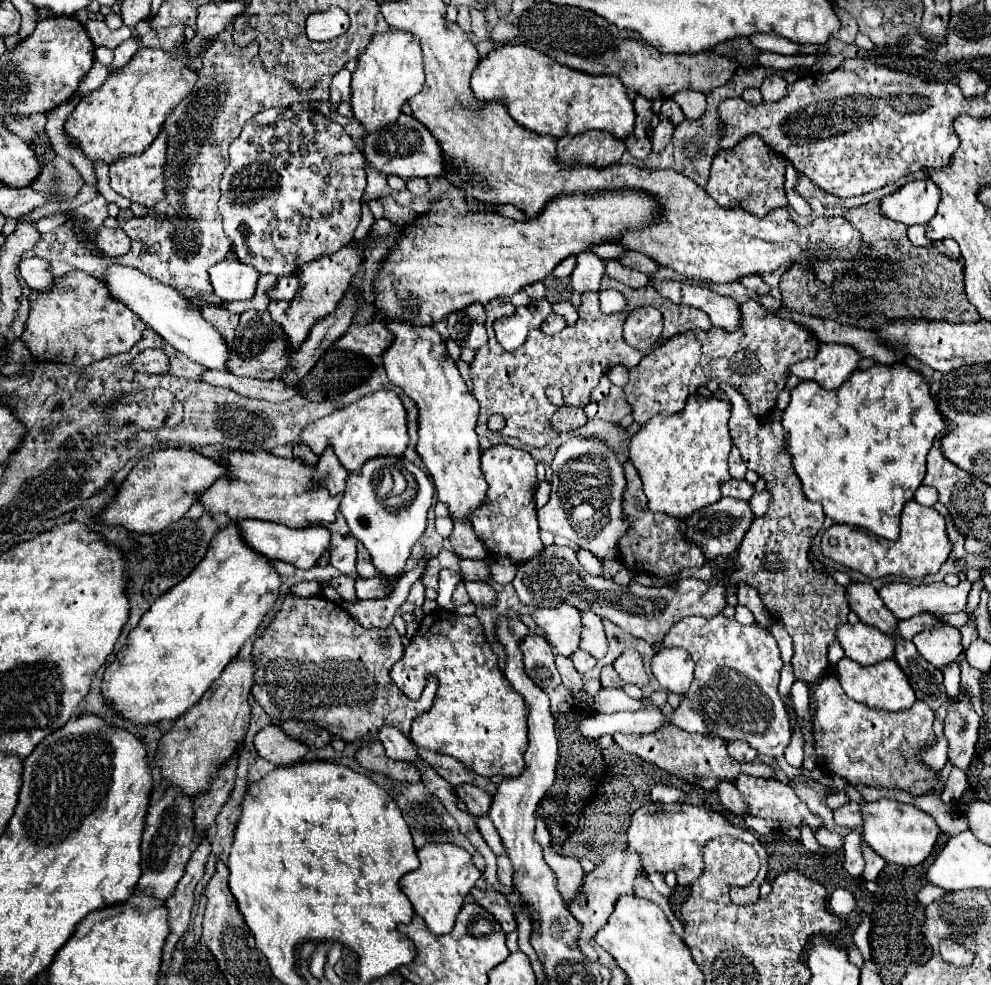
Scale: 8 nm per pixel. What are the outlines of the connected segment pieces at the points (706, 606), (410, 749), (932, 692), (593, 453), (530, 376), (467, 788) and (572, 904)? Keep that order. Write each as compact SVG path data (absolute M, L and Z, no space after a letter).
M550 545L536 557L536 561L528 561L528 565L518 565L516 577L512 581L520 601L530 607L556 607L568 603L580 611L588 609L594 611L598 617L612 621L614 625L622 627L630 635L652 643L662 643L668 629L690 615L700 617L714 617L726 607L726 583L728 573L720 571L720 583L710 585L700 579L680 579L674 585L666 587L644 587L638 583L618 585L614 581L606 581L602 577L592 577L578 561L576 553L568 547Z
M382 727L378 731L378 739L386 747L386 755L390 759L394 759L394 761L408 761L408 763L418 759L416 745L406 735L402 735L396 727Z
M896 639L894 659L906 673L916 697L920 701L926 701L932 711L938 711L940 705L944 705L948 701L946 689L942 685L942 671L936 669L934 665L930 665L928 661L924 661L912 641Z
M576 435L558 449L552 469L550 501L538 509L540 529L574 541L598 559L618 559L616 541L628 531L622 517L622 491L626 487L622 463L602 441Z
M608 275L602 277L600 291L606 289L618 289L624 293L628 299L628 305L622 313L616 315L604 315L598 307L598 291L596 293L582 293L582 303L578 307L578 321L576 325L568 325L564 331L560 331L554 337L542 335L540 329L532 329L524 341L522 347L516 351L506 351L494 337L492 323L500 317L508 317L512 311L512 303L504 299L492 299L486 303L486 331L488 331L488 345L480 347L476 351L476 359L470 365L470 377L474 383L472 395L476 397L480 405L480 417L476 425L478 435L490 437L490 431L486 427L486 421L492 413L500 413L506 419L506 427L500 431L504 437L518 437L524 445L528 447L544 447L548 445L558 433L552 429L550 419L552 413L556 413L558 407L554 407L546 395L544 389L554 385L562 389L564 395L564 405L574 405L574 407L584 407L590 403L590 393L598 385L598 379L610 371L616 365L624 365L628 369L636 367L638 361L646 355L642 351L636 353L634 347L630 347L624 337L622 329L628 319L628 315L638 309L638 307L656 307L658 311L664 311L664 331L658 339L658 343L664 343L672 339L674 335L686 333L690 329L702 329L708 331L712 327L710 317L694 307L688 305L676 305L672 301L664 301L660 293L656 293L656 287L650 283L648 287L632 289L622 285L616 279L610 279Z
M460 785L460 787L456 787L456 795L460 801L464 801L468 805L468 813L472 817L486 815L492 805L492 795L488 795L484 789L480 789L476 785Z
M616 851L616 853L608 855L600 865L596 865L594 871L590 871L590 873L584 875L580 893L576 895L576 899L572 899L572 901L566 903L568 909L570 909L570 913L576 919L580 919L580 923L582 923L583 929L580 934L580 949L584 951L586 957L596 959L596 951L590 945L590 941L596 935L598 929L606 924L604 919L610 917L610 914L614 910L616 899L620 895L634 894L634 877L640 875L640 869L642 869L640 855L628 853L628 851Z

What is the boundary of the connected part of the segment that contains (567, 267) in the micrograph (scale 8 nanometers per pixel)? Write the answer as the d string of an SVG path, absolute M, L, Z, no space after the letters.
M570 255L570 257L566 257L566 259L552 271L552 275L554 275L554 277L570 277L570 273L572 273L574 267L576 267L576 255Z

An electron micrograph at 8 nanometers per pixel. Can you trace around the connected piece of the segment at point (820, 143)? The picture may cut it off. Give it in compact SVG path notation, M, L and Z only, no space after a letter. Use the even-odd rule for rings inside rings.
M846 59L844 65L832 73L824 73L824 75L806 75L806 77L800 77L796 83L788 85L788 93L782 101L776 101L776 103L758 103L758 105L752 105L752 103L746 103L742 97L732 97L732 99L724 99L720 105L718 105L718 117L720 117L720 149L726 151L726 149L732 149L738 145L738 141L742 141L744 137L748 135L760 135L768 147L772 147L774 151L778 151L780 155L784 155L786 159L792 161L792 165L796 167L798 173L806 175L810 181L814 181L820 189L824 189L826 193L830 195L836 195L836 197L856 197L856 195L864 195L864 193L870 193L870 191L876 191L888 183L894 183L898 181L900 177L904 177L906 173L912 173L912 171L920 171L920 169L932 169L932 167L938 167L938 165L946 165L946 157L950 157L956 149L958 149L958 137L956 133L952 133L952 121L958 113L966 111L966 105L964 105L964 95L960 93L960 87L954 85L954 83L940 83L940 81L930 81L926 77L922 77L920 73L912 73L912 69L888 69L888 67L880 67L876 61L872 59ZM886 121L902 121L904 125L886 125Z

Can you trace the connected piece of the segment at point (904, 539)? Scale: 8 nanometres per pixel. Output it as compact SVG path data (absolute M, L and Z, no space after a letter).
M908 501L902 511L902 533L896 541L892 541L892 545L890 541L870 537L868 533L858 531L850 525L832 525L822 535L822 551L826 557L872 579L880 579L884 575L904 575L908 579L920 579L936 573L942 567L952 551L952 543L946 533L946 521L936 509L924 507L916 501Z

